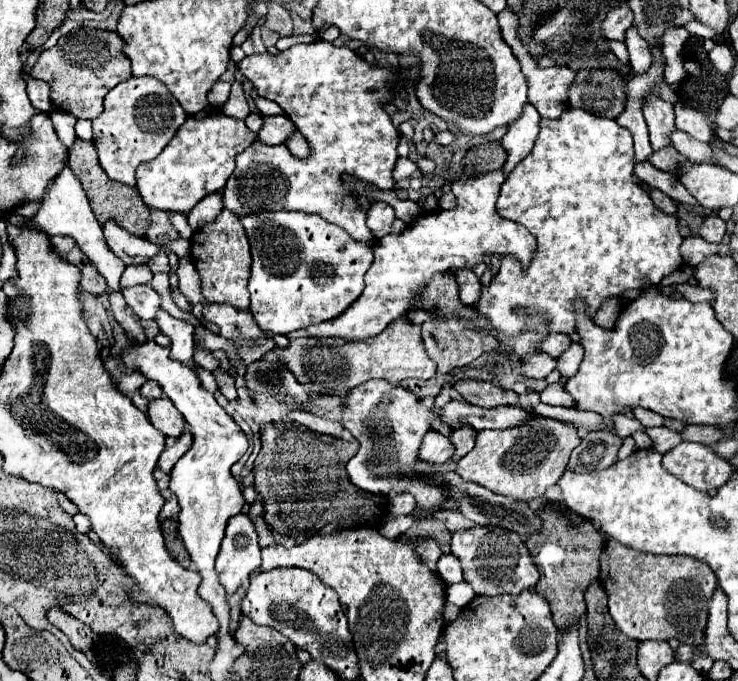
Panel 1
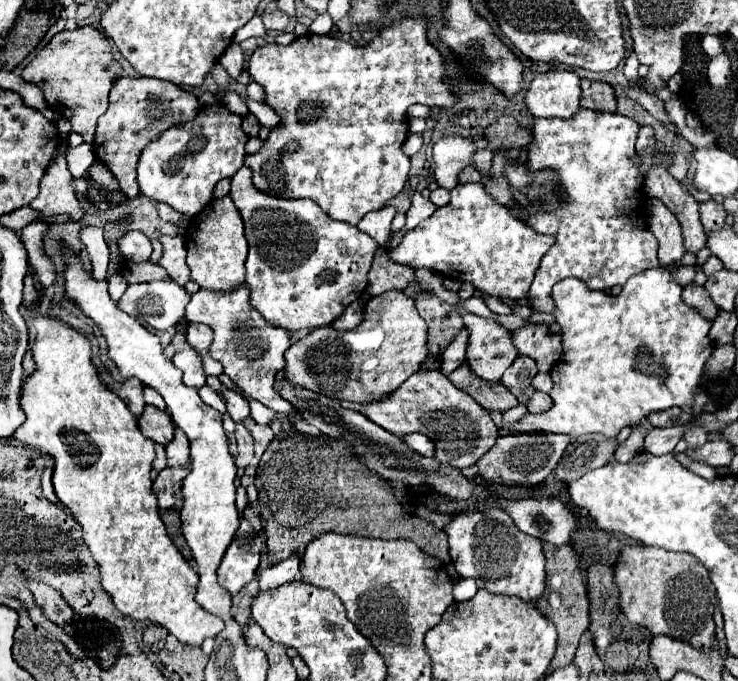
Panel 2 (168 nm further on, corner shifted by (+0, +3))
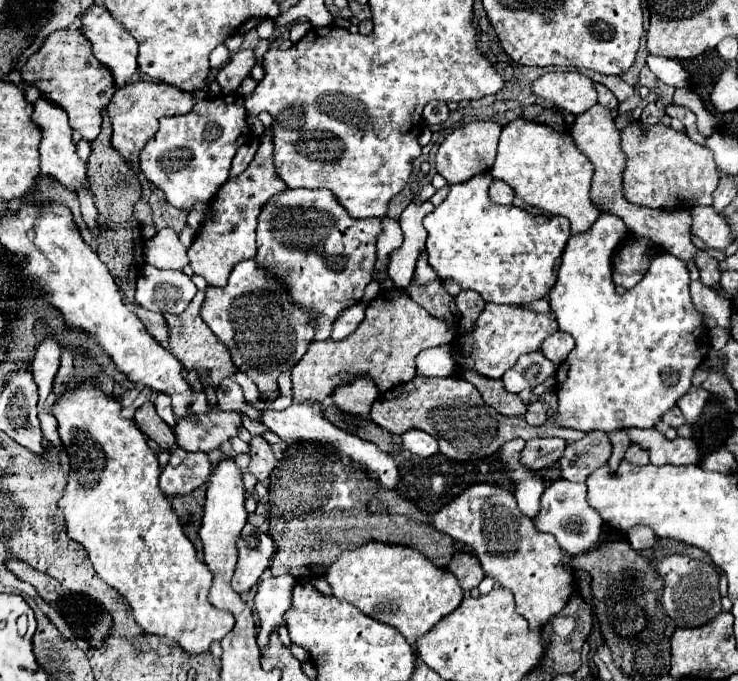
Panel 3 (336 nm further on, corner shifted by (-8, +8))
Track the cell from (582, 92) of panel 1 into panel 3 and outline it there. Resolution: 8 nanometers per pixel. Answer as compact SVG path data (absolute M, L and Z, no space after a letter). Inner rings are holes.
M594 83L594 87L598 91L598 103L600 105L604 105L608 109L616 109L618 107L618 99L614 97L614 93L608 87L604 87L602 83Z

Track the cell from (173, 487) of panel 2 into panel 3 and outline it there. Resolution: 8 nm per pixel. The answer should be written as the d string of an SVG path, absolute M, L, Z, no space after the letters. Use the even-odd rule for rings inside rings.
M176 449L160 475L160 489L166 497L188 495L206 483L210 473L212 467L206 453L188 453L184 449Z

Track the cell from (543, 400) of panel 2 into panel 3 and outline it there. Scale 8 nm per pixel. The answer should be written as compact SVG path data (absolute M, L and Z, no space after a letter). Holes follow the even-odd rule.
M544 401L530 403L524 419L528 421L528 425L542 425L548 419L548 405Z

